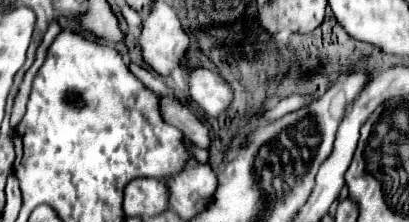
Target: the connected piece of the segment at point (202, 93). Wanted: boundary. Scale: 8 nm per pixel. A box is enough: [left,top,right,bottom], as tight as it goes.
[188,66,232,116]

